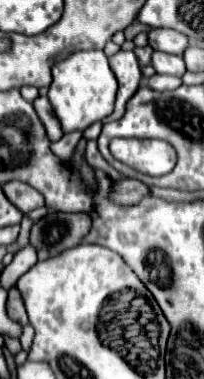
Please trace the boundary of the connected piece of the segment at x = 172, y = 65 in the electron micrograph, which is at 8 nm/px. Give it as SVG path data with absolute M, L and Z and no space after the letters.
M156 51L152 55L152 67L156 69L156 73L164 73L164 75L182 77L186 73L186 65L180 55L168 55L168 53L160 53L160 51Z

